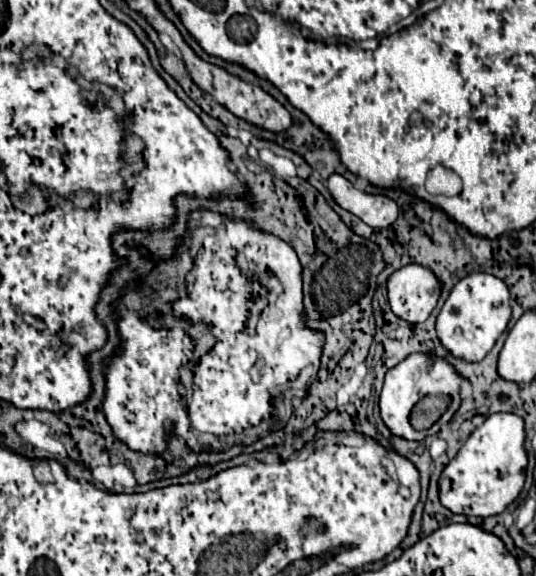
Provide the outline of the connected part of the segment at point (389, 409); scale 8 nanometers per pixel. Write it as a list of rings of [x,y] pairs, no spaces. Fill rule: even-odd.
[[[411,353],[407,355],[401,363],[397,363],[395,367],[391,367],[387,373],[385,373],[385,383],[383,383],[383,391],[381,391],[381,401],[379,401],[379,407],[381,407],[381,417],[385,421],[385,425],[395,433],[395,435],[401,435],[405,439],[425,439],[427,435],[435,435],[449,419],[453,418],[455,411],[458,410],[461,397],[460,387],[464,382],[464,378],[455,371],[455,367],[451,363],[447,363],[445,359],[437,357],[437,355],[427,355],[427,353]],[[429,393],[447,393],[451,395],[451,405],[447,409],[447,413],[441,415],[441,419],[425,431],[415,431],[409,423],[409,415],[411,415],[411,409],[413,405],[429,395]]]

